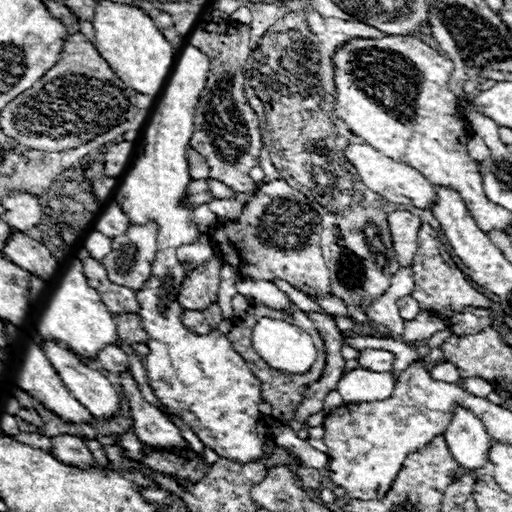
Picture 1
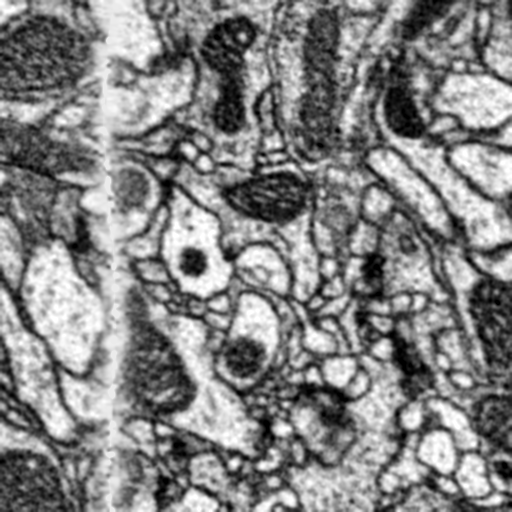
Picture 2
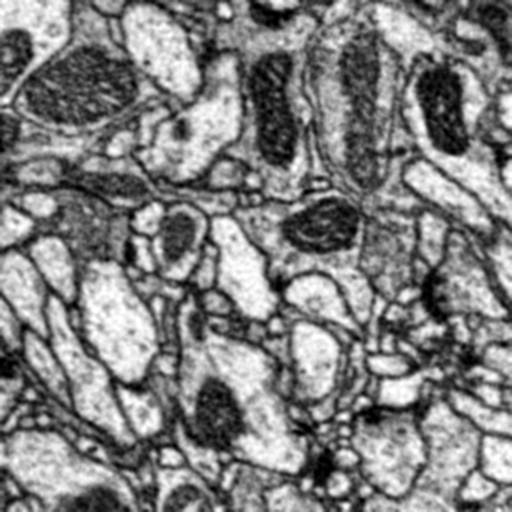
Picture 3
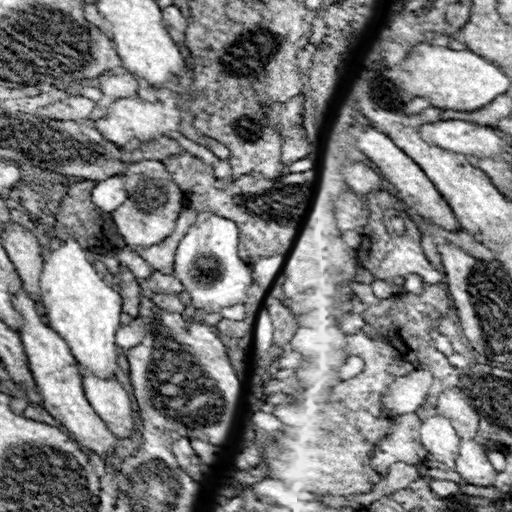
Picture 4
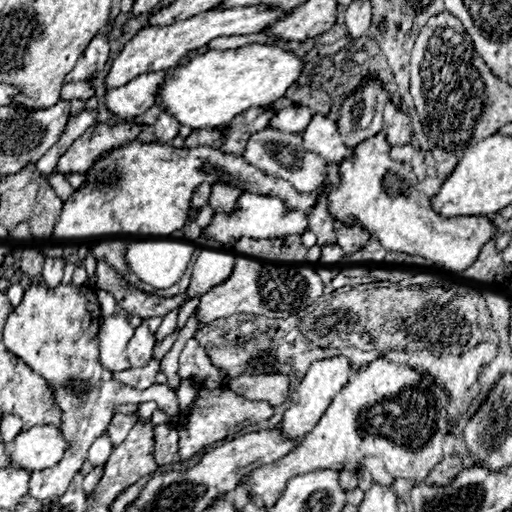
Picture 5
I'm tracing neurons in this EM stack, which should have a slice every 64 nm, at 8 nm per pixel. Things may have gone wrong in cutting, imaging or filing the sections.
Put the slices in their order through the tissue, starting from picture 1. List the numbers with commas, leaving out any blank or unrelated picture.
1, 5, 3, 2, 4

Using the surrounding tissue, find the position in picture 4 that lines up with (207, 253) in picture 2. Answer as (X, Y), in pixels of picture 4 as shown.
(222, 261)

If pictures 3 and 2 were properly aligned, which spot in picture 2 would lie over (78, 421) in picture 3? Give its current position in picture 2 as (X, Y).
(13, 393)

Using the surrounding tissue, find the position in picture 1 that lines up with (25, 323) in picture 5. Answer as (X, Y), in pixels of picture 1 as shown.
(361, 479)

